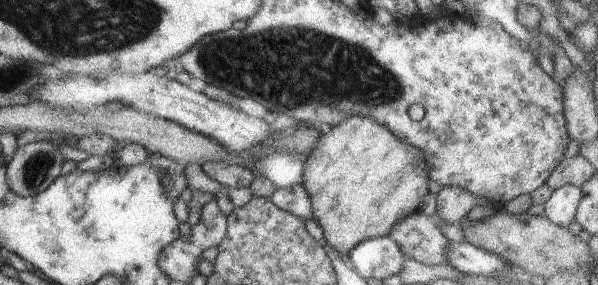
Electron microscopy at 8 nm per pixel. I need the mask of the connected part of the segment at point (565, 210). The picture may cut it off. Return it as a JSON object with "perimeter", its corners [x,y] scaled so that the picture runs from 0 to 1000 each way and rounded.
{"perimeter":[[[958,649],[930,660],[910,712],[910,754],[936,796],[950,796],[958,779],[973,691],[973,667]]]}

